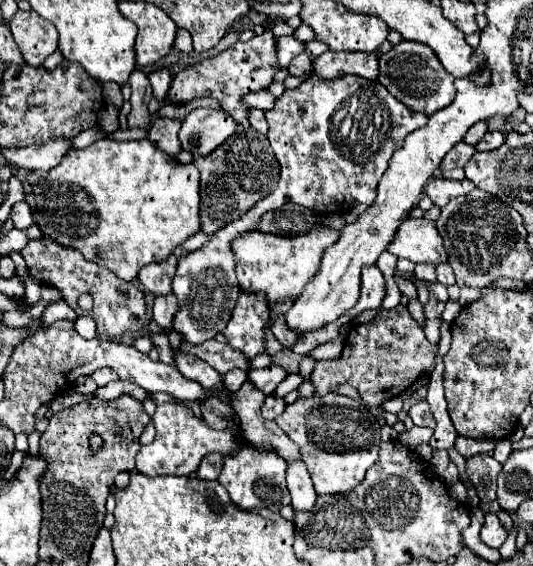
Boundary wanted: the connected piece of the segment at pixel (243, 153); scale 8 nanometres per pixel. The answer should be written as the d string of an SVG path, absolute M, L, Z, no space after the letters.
M251 128L237 130L211 154L195 156L193 164L201 172L201 230L207 234L241 218L257 200L271 194L279 182L279 162L267 136Z

